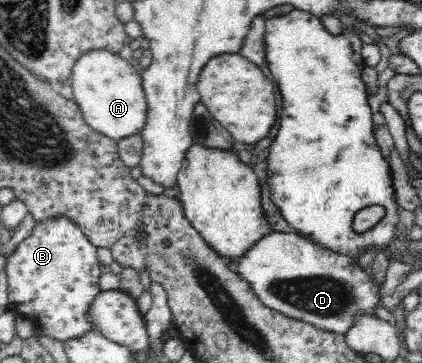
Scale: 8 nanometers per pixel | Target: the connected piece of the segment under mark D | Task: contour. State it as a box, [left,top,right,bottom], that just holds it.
[223,230,380,335]

